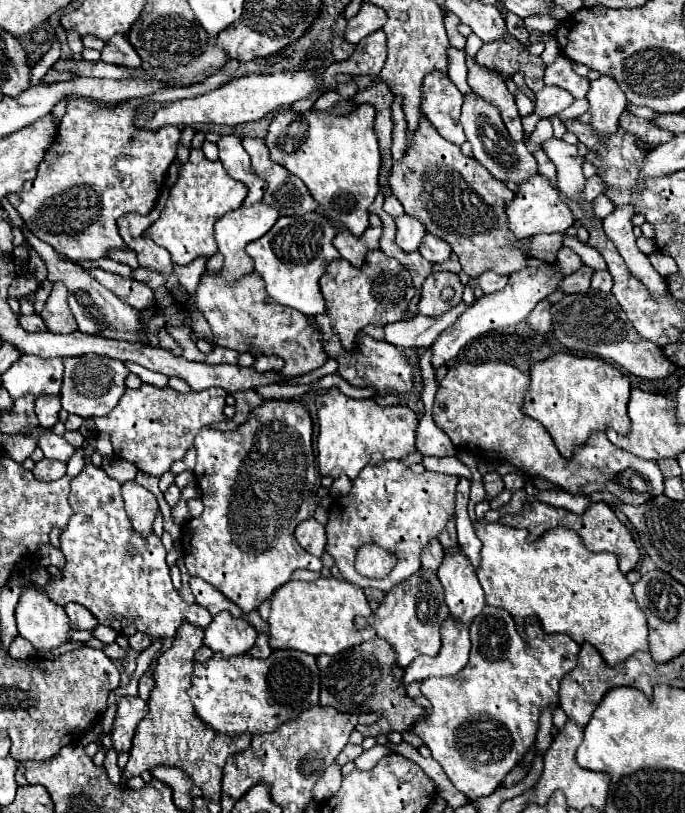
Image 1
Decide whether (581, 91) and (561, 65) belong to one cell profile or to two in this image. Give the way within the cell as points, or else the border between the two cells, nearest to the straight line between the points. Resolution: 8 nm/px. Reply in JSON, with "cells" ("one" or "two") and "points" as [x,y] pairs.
{"cells":"one","points":[[567,70]]}

